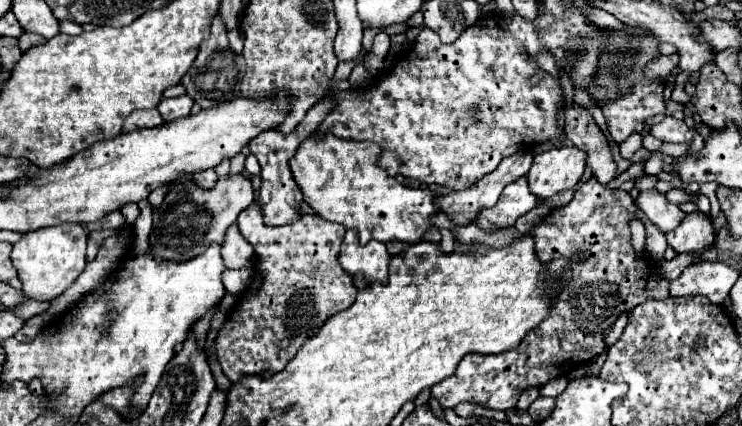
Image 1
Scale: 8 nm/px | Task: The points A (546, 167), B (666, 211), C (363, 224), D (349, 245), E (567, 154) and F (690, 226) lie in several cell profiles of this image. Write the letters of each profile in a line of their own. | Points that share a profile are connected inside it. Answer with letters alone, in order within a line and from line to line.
A E
B
C
D
F

